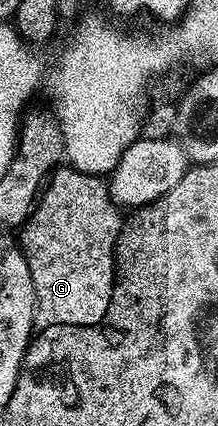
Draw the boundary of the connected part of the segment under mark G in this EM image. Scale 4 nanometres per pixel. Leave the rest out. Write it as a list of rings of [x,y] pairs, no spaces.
[[[71,166],[57,167],[47,177],[32,212],[18,232],[18,243],[24,252],[26,266],[30,266],[30,278],[34,282],[34,320],[40,328],[52,328],[56,324],[69,324],[79,328],[99,324],[112,297],[114,247],[121,227],[121,209],[109,198],[108,185],[101,177],[79,172]]]

